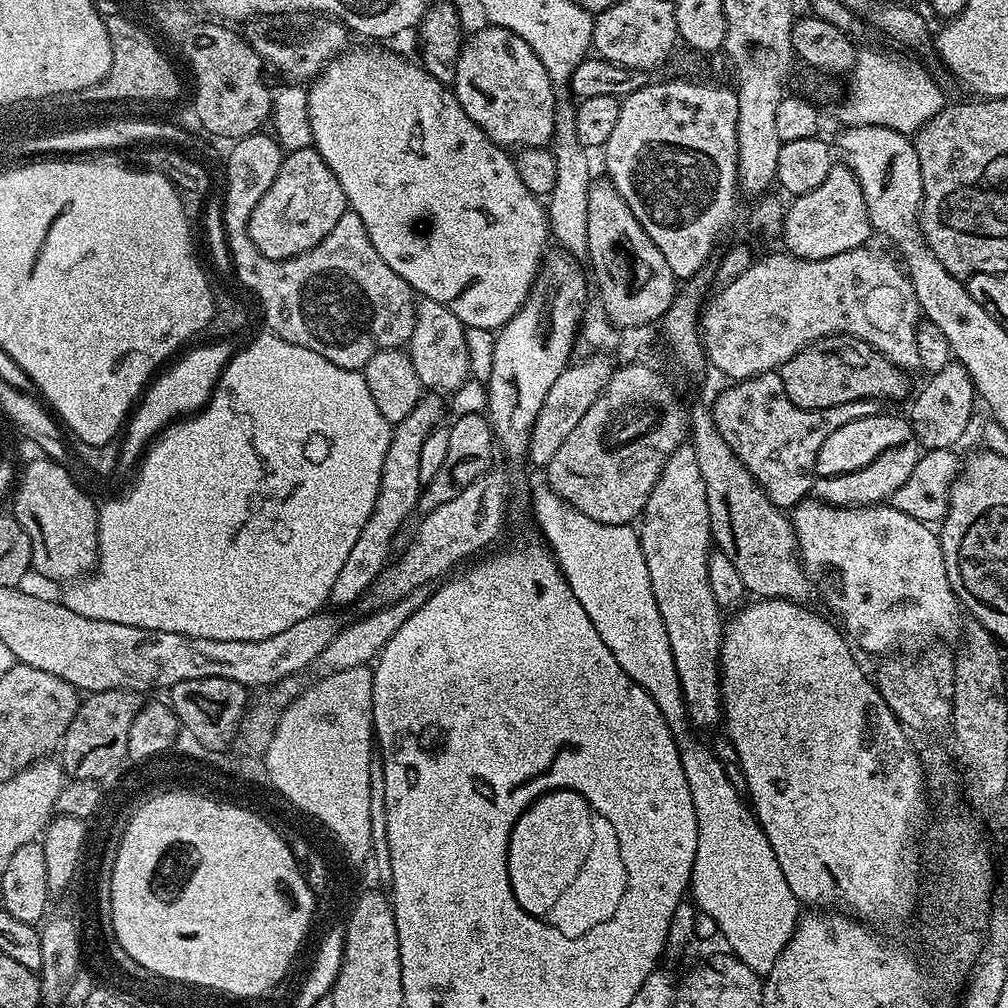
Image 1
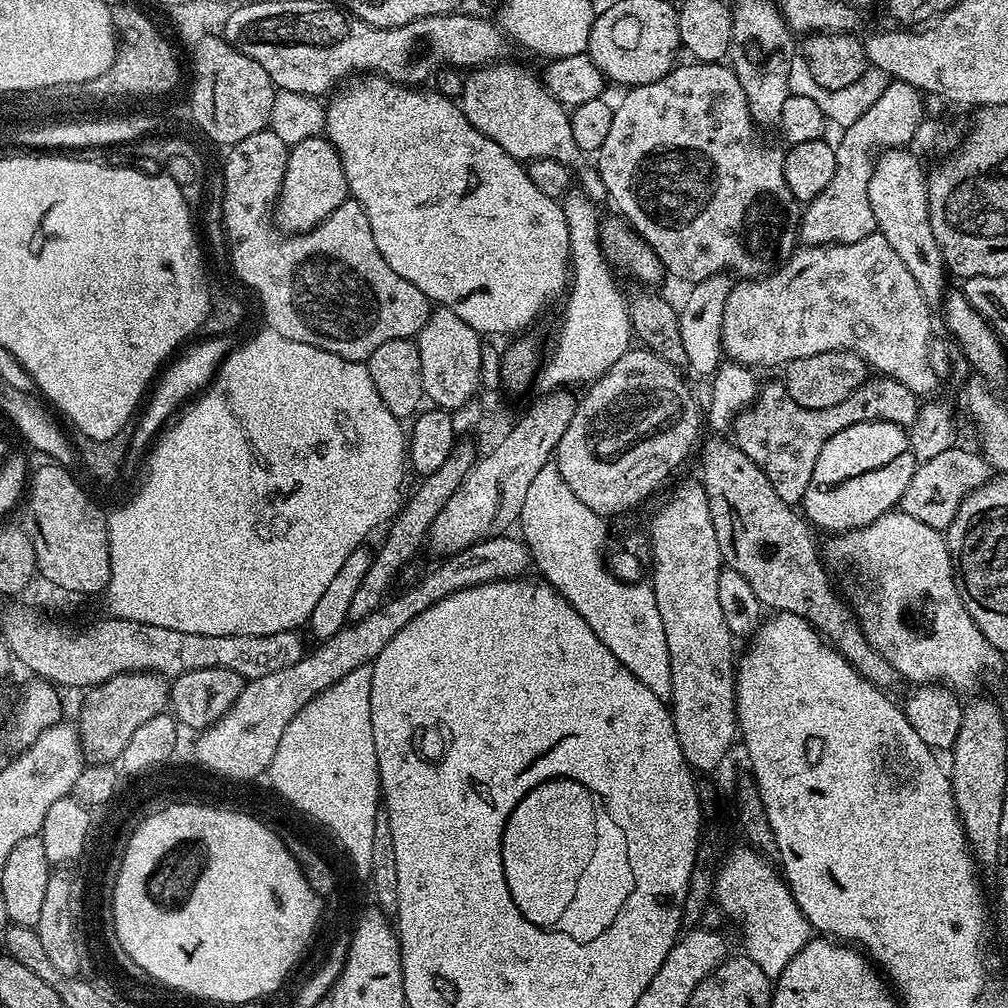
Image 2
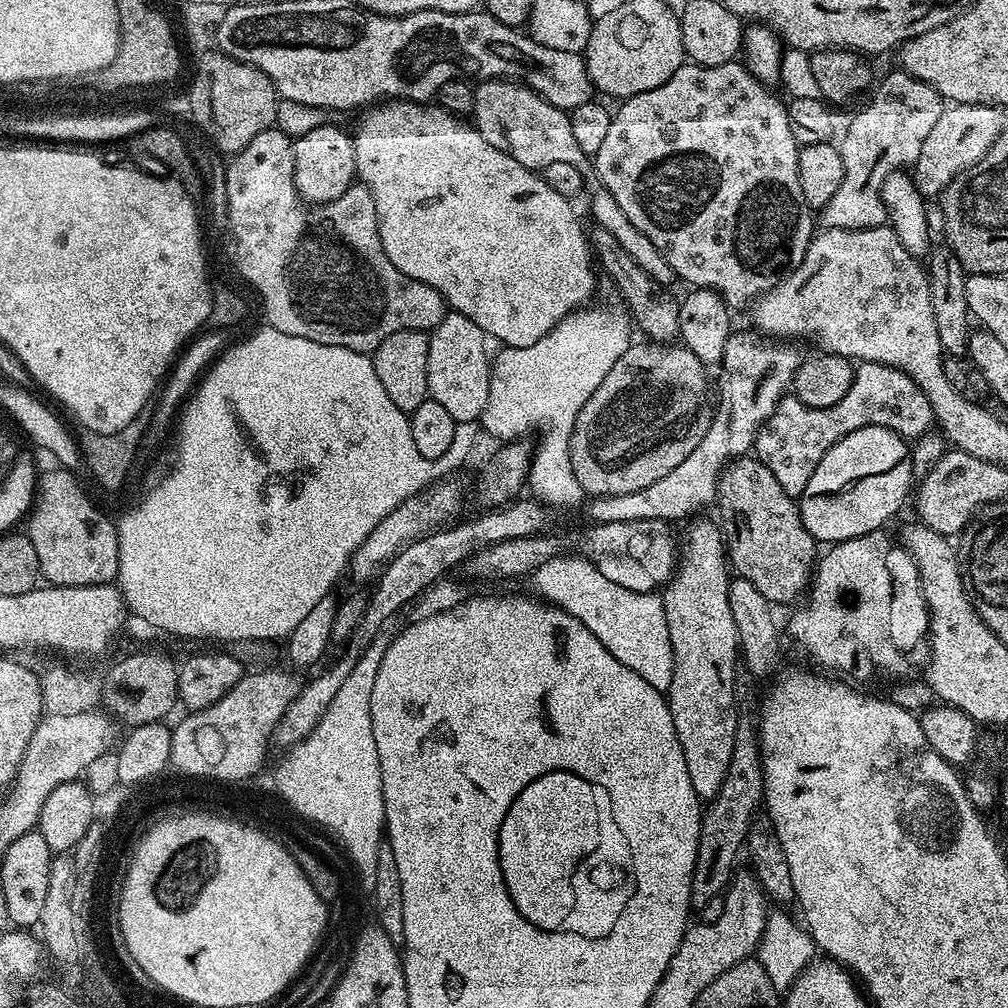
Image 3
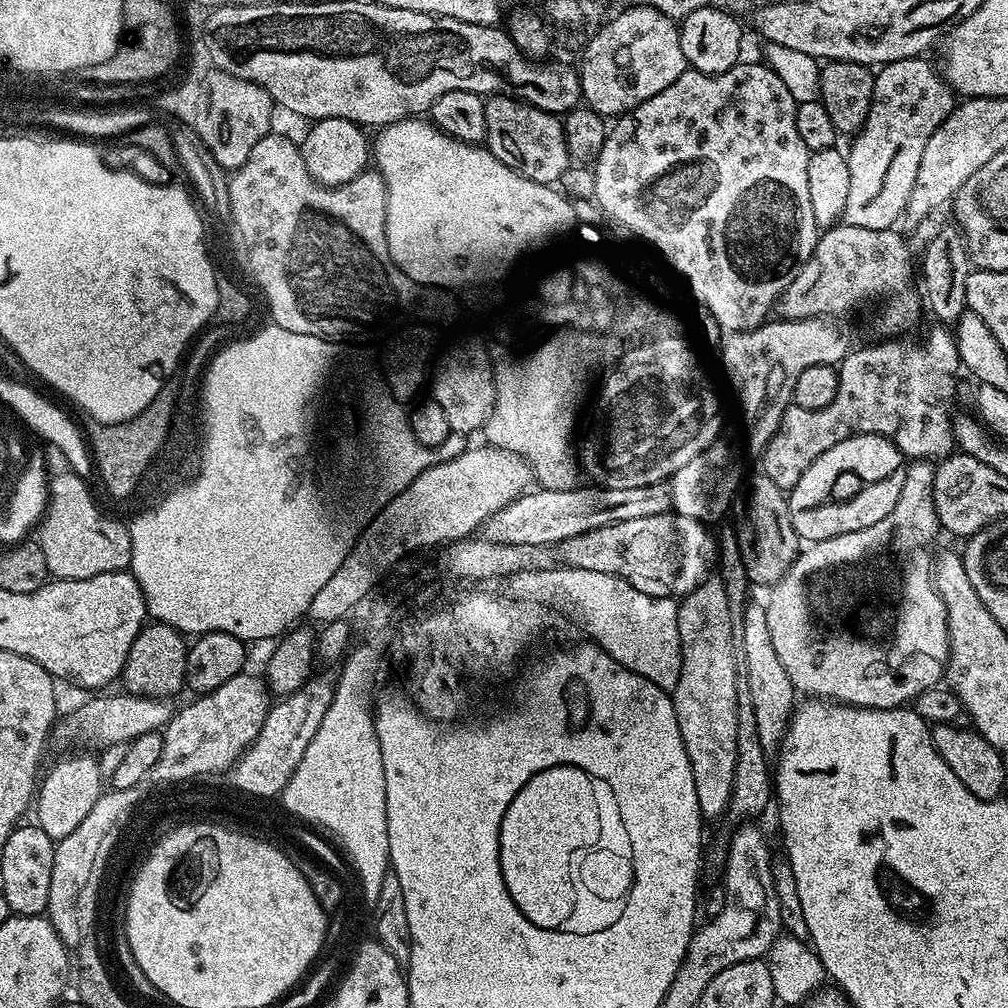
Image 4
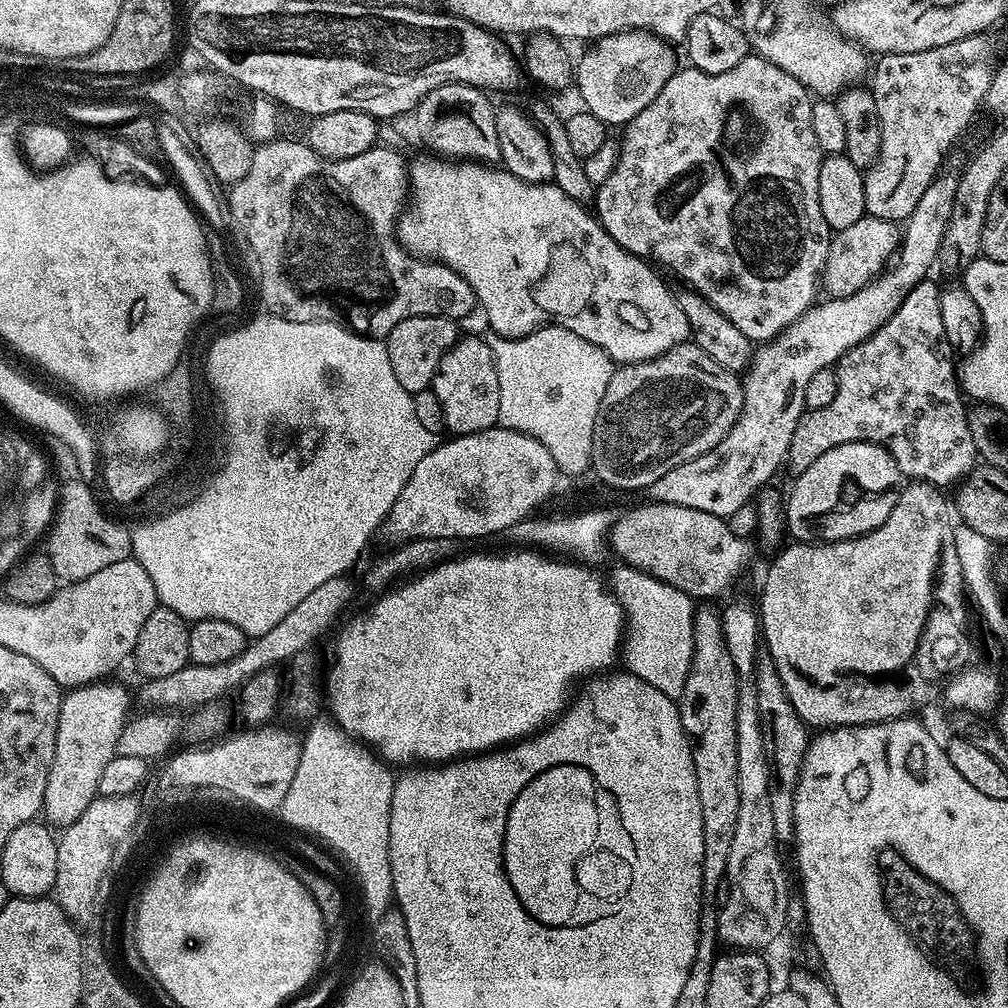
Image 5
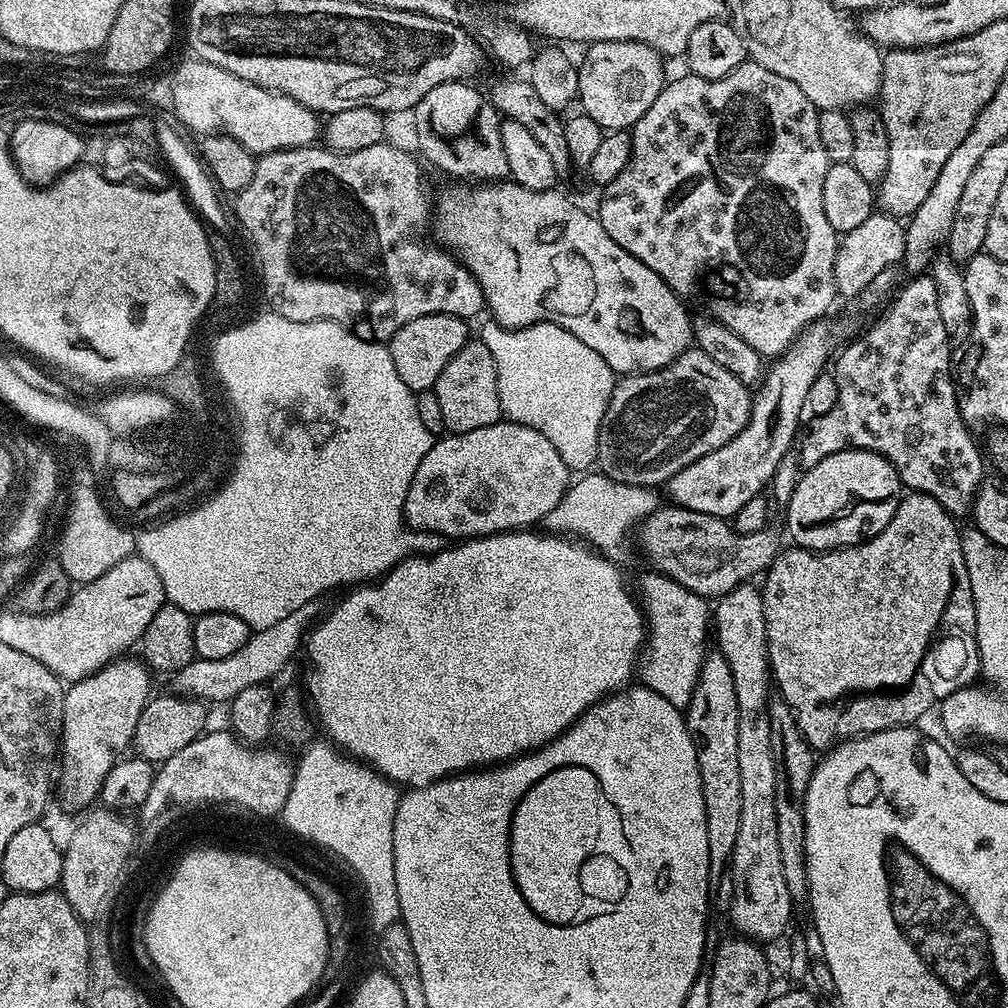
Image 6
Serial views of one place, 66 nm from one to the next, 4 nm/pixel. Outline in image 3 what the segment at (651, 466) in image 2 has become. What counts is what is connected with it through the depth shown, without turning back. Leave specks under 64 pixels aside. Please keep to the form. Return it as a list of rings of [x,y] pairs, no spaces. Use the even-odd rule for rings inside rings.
[[[633,343],[610,366],[610,374],[602,378],[602,386],[590,394],[574,422],[570,438],[572,469],[589,497],[634,494],[634,490],[666,478],[674,466],[690,458],[694,446],[706,438],[706,430],[712,425],[714,404],[708,401],[706,365],[679,343],[643,343]]]

